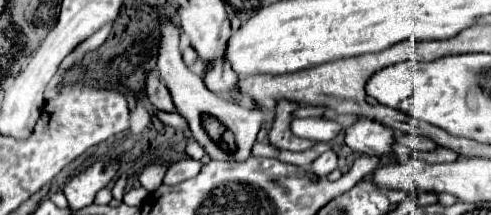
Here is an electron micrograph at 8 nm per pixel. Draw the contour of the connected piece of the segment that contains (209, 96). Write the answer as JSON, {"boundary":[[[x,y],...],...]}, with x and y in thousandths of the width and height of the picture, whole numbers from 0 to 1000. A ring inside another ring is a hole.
{"boundary":[[[330,79],[330,172],[326,172],[326,228],[322,228],[322,340],[326,340],[326,367],[338,386],[350,460],[354,460],[354,488],[363,507],[367,535],[375,535],[387,572],[387,600],[391,600],[391,628],[395,647],[415,684],[415,702],[432,730],[432,740],[452,740],[452,749],[464,749],[464,740],[481,740],[481,749],[497,749],[509,730],[509,693],[521,656],[521,628],[534,591],[534,572],[554,572],[554,544],[558,526],[550,516],[513,516],[505,498],[493,498],[485,479],[473,479],[440,433],[432,433],[407,349],[391,340],[379,321],[375,284],[371,284],[371,256],[367,256],[367,228],[363,228],[363,172],[367,172],[367,126],[358,126],[354,98],[346,98],[342,79]],[[424,544],[440,544],[477,637],[481,637],[481,665],[477,665],[477,693],[452,693],[440,656],[428,647],[428,628],[420,619],[411,563]]]}

